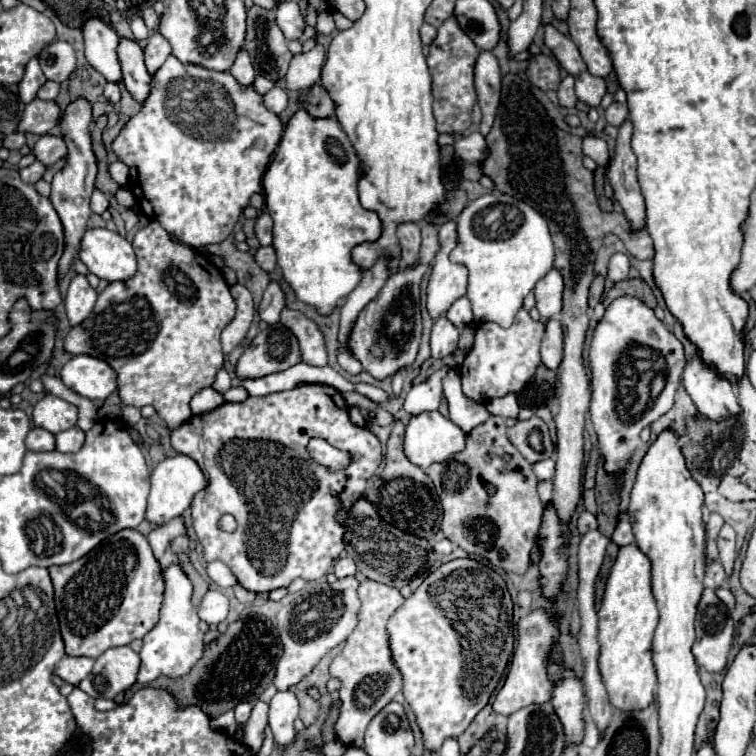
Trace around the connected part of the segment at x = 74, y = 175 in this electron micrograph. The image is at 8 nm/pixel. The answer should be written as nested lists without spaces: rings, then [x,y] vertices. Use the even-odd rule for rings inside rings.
[[[78,97],[72,101],[60,119],[60,129],[62,129],[62,139],[68,147],[66,153],[66,165],[54,175],[52,179],[52,191],[50,191],[50,201],[62,221],[64,229],[64,253],[58,261],[58,283],[64,279],[64,275],[70,271],[76,249],[80,245],[82,233],[86,231],[86,223],[90,217],[90,195],[94,191],[94,179],[96,179],[96,157],[92,151],[92,141],[90,141],[90,123],[92,123],[92,105],[84,99]]]

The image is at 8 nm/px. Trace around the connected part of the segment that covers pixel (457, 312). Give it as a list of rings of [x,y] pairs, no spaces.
[[[460,297],[460,299],[448,309],[446,319],[448,319],[454,327],[458,327],[458,329],[470,325],[470,323],[472,323],[472,309],[470,309],[468,297]]]

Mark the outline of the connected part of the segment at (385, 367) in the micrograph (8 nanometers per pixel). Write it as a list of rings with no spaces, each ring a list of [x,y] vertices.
[[[422,225],[422,247],[420,261],[414,267],[406,267],[404,271],[394,271],[386,281],[384,289],[360,311],[354,321],[354,327],[348,335],[348,351],[354,359],[362,363],[362,369],[370,373],[374,379],[382,381],[392,377],[402,369],[410,369],[422,335],[422,319],[420,319],[420,279],[430,267],[438,251],[438,231],[434,225]]]

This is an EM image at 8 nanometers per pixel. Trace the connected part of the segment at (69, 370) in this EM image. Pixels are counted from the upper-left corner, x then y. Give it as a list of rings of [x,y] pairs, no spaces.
[[[88,355],[72,357],[62,367],[60,379],[68,389],[92,401],[104,401],[110,393],[116,391],[116,377],[110,365]]]

